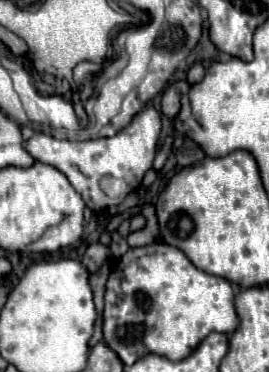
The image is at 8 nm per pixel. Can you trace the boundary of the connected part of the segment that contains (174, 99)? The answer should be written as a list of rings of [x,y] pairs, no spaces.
[[[176,81],[172,83],[164,95],[162,95],[162,113],[168,117],[168,119],[174,119],[180,111],[180,95],[188,89],[188,85],[184,81]]]

